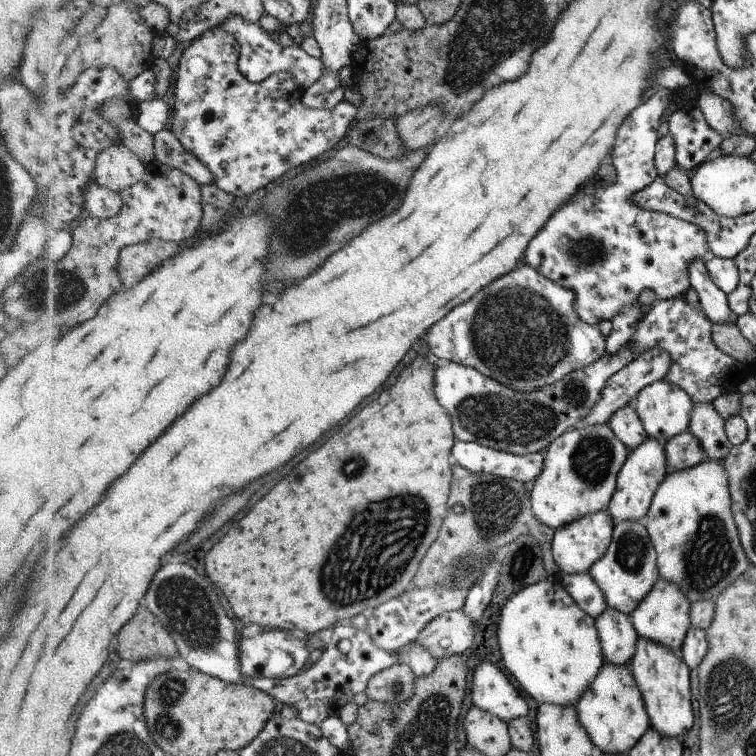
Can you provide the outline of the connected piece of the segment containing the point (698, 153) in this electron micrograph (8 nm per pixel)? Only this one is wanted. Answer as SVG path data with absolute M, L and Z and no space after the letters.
M698 106L680 108L667 114L669 134L674 139L675 162L684 170L700 167L716 154L724 142L720 132L710 128Z

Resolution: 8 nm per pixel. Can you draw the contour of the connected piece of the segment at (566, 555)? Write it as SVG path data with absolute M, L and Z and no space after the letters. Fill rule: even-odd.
M598 510L594 514L584 516L584 519L570 525L558 528L553 535L552 554L554 562L560 567L560 575L584 575L589 573L594 564L605 556L613 536L614 524L607 510Z

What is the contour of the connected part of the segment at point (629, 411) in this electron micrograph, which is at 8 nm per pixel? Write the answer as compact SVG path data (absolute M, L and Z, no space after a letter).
M633 404L616 410L608 424L617 437L626 445L626 448L632 448L632 451L634 451L634 448L640 447L648 437L641 417L638 416Z

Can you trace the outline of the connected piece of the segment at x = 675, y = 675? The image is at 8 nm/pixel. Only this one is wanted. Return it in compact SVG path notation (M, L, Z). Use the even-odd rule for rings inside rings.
M640 637L635 656L629 666L633 678L637 681L637 688L641 690L641 696L644 698L649 727L668 739L679 739L687 734L694 725L694 714L690 706L691 671L681 660L680 653L674 653L663 645Z

